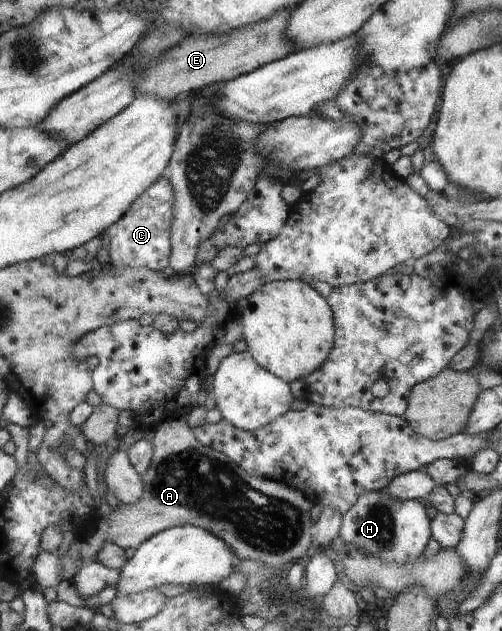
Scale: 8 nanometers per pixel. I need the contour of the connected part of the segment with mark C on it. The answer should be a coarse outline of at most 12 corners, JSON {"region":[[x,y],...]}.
{"region":[[162,176],[108,228],[111,265],[171,264],[175,193]]}

